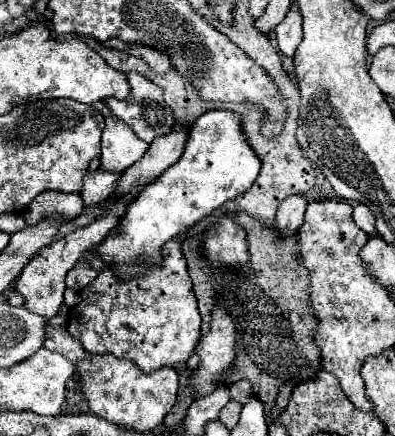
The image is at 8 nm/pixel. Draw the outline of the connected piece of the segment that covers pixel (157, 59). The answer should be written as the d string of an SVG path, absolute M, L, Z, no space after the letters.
M110 38L110 40L106 40L106 42L104 42L104 46L112 46L112 48L116 48L116 50L122 50L122 52L130 54L130 56L142 58L142 60L150 66L150 70L152 70L152 72L156 72L156 74L166 74L166 72L172 68L172 66L170 66L170 60L168 60L166 56L162 56L158 50L148 48L148 46L124 44L124 42L122 42L122 40L118 40L118 38Z

